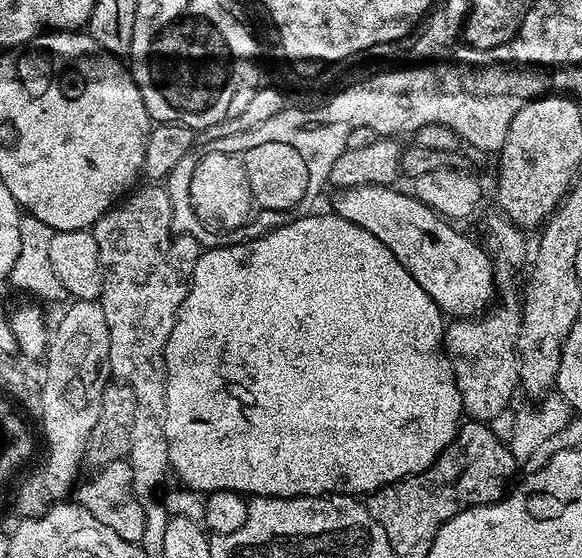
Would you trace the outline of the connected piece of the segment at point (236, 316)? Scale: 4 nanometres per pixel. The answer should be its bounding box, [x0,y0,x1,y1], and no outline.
[165,211,462,497]

